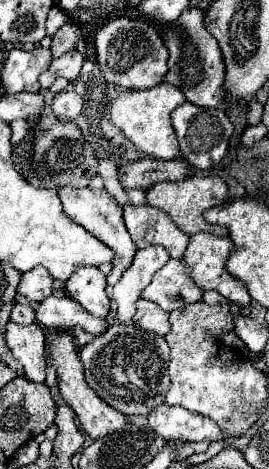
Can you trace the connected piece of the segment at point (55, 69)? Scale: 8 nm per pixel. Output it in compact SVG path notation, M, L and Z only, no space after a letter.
M78 51L64 53L62 57L54 59L52 65L39 77L41 89L49 89L52 83L59 77L64 77L68 81L76 81L78 73L82 69L82 63L84 63L84 57Z

